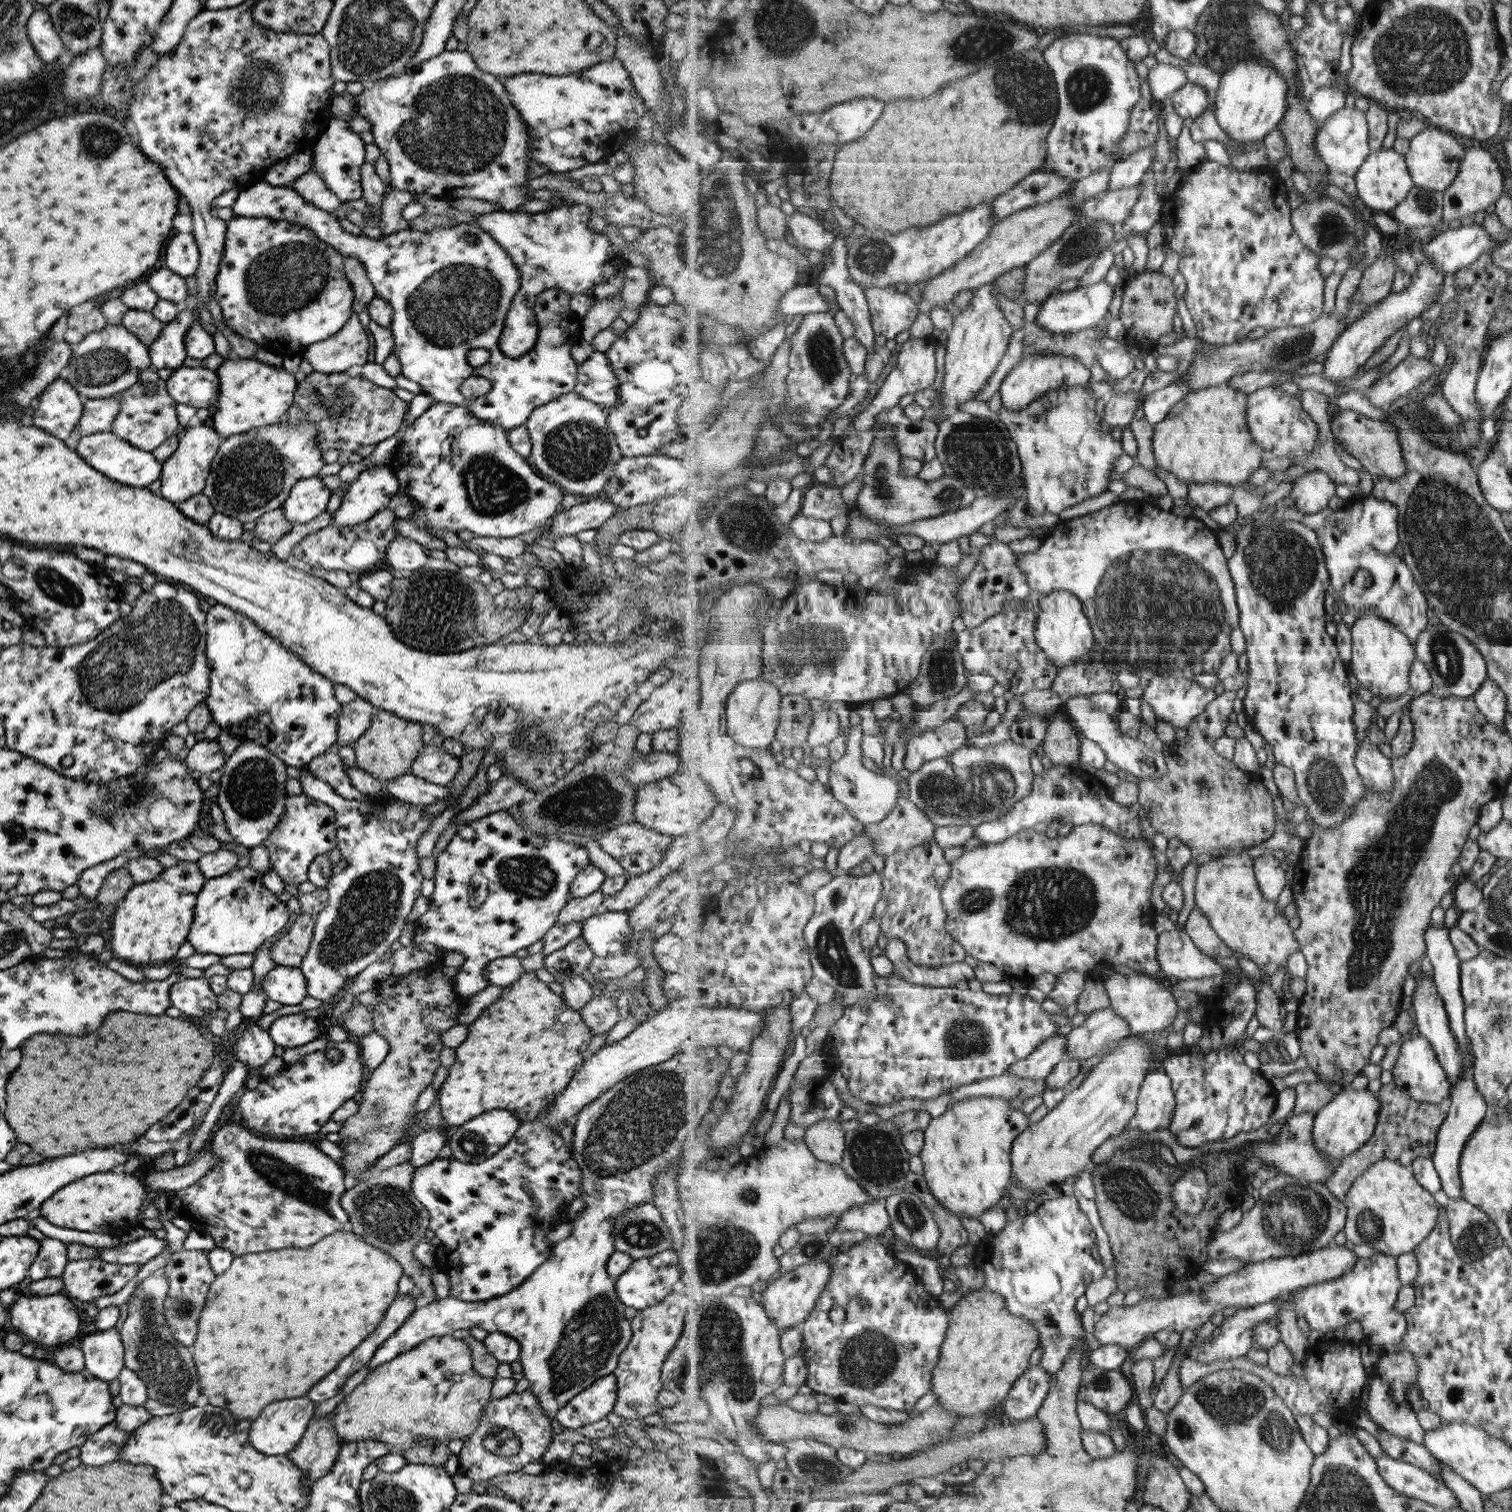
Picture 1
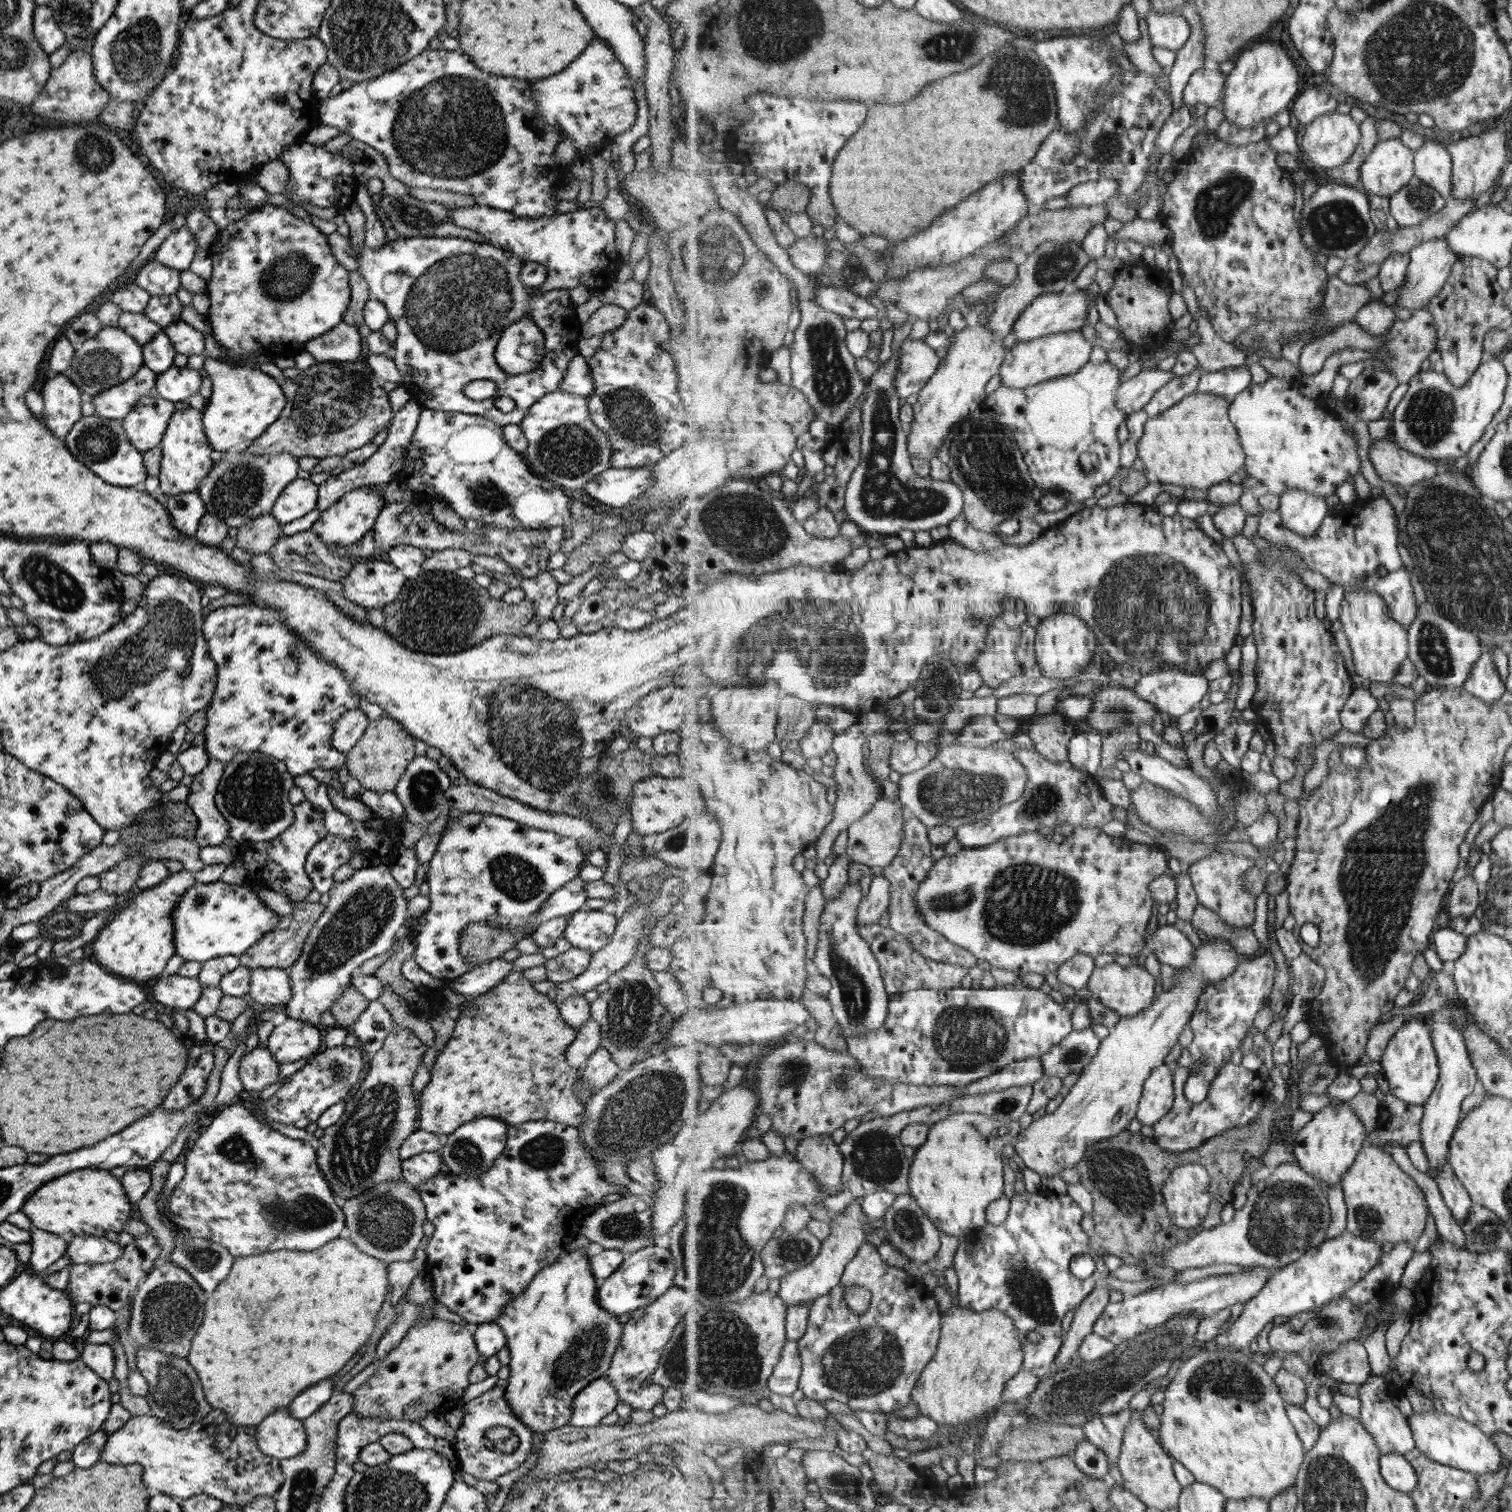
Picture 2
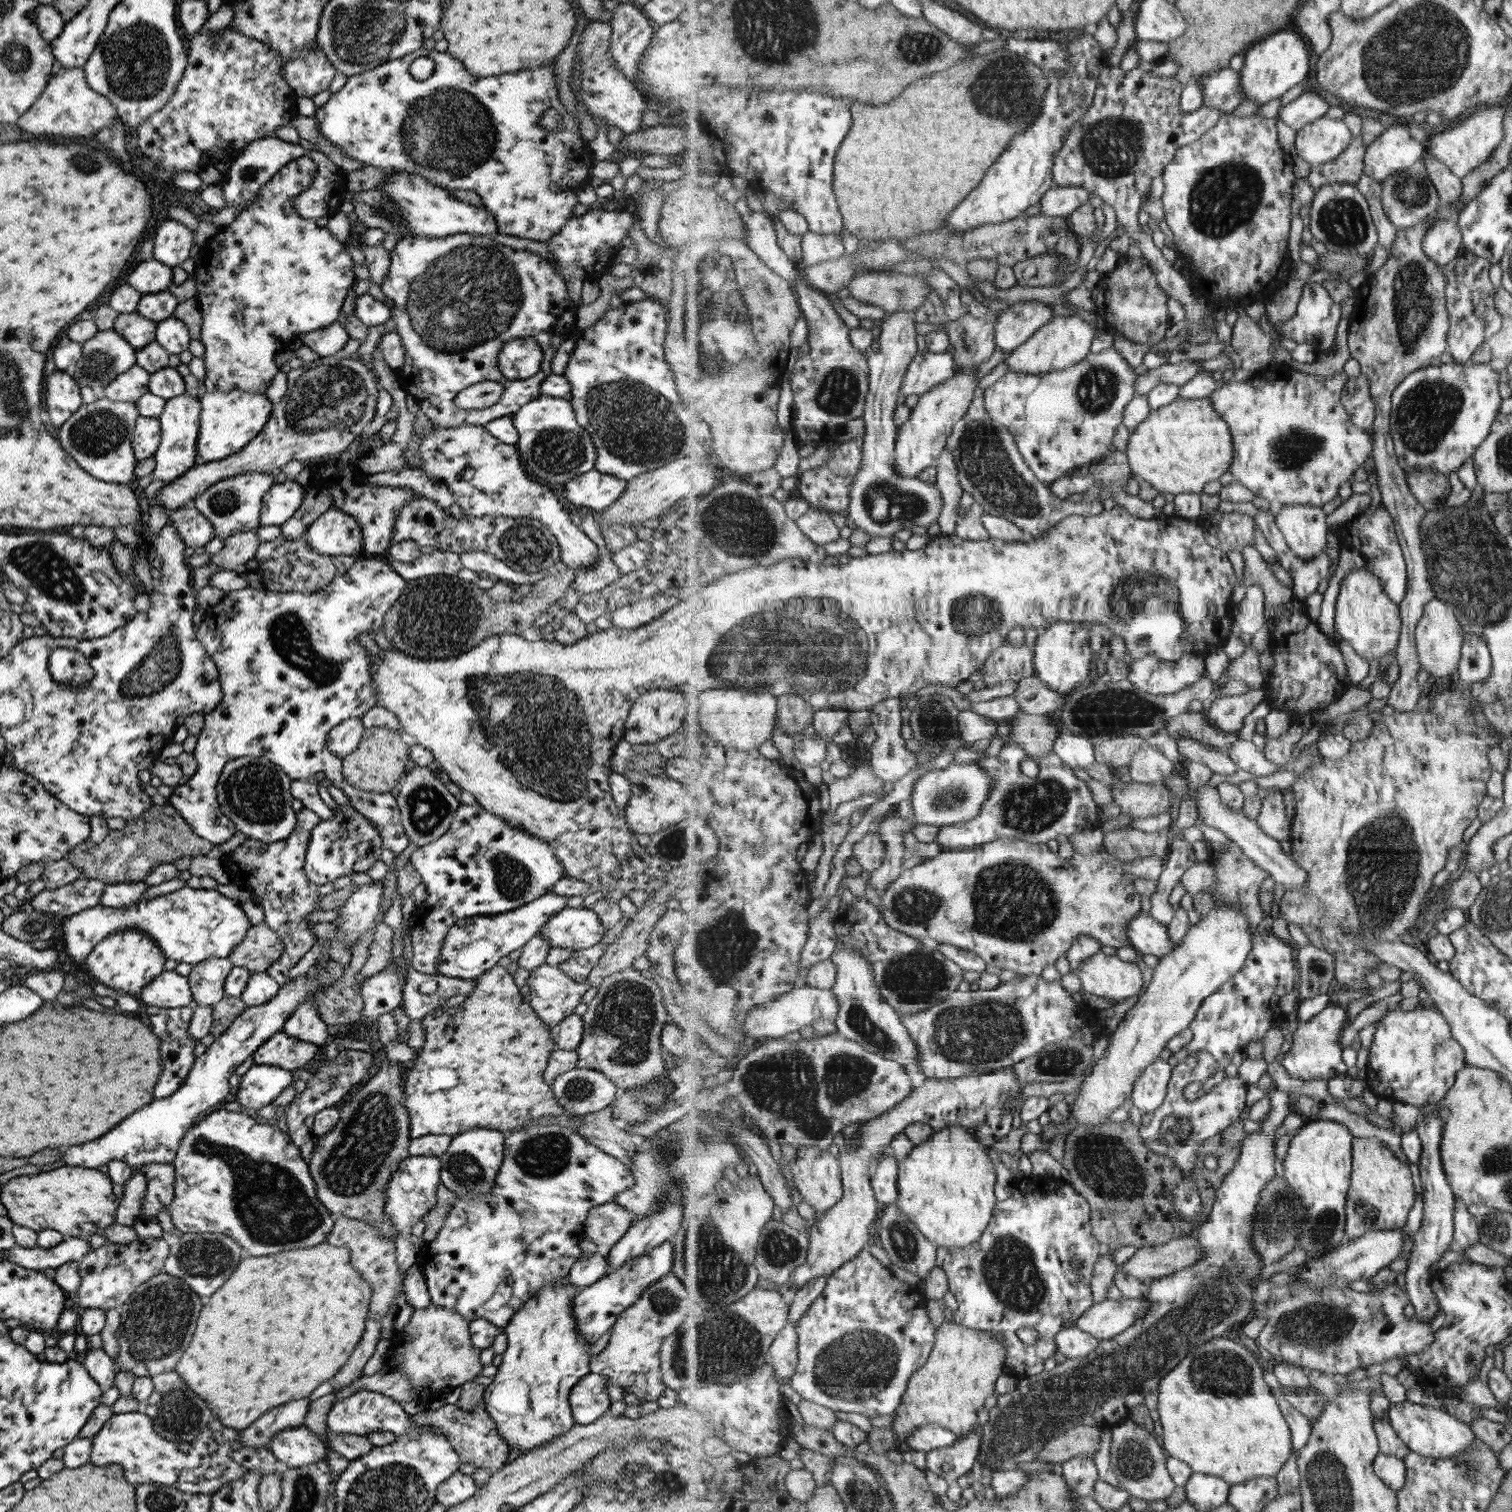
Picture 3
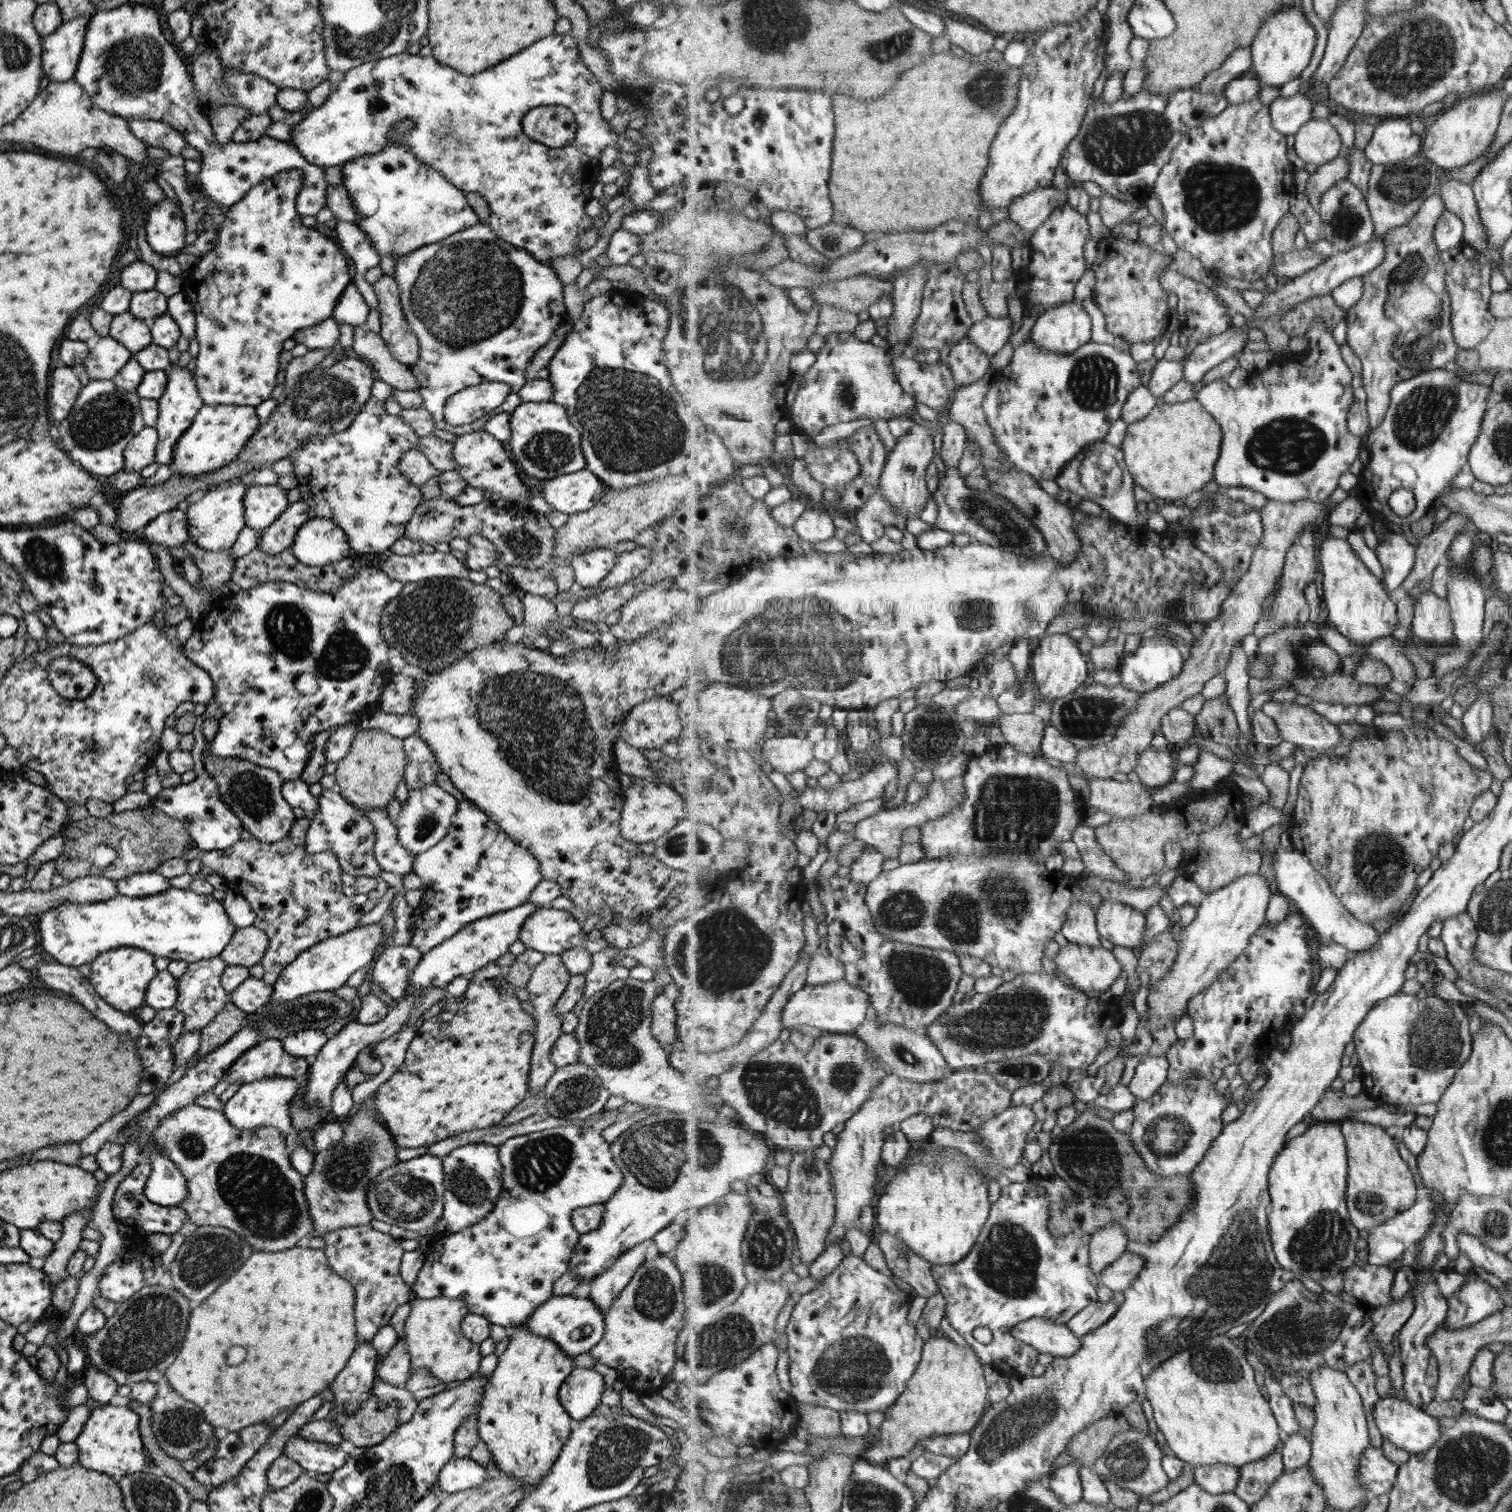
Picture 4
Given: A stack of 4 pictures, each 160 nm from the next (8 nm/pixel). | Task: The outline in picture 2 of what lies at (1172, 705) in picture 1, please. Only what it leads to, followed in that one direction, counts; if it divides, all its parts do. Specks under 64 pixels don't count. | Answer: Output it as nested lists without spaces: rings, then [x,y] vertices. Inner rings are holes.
[[[1167,663],[1152,673],[1142,674],[1133,689],[1143,700],[1152,702],[1165,717],[1174,721],[1181,714],[1191,712],[1193,706],[1205,698],[1205,694],[1210,692],[1210,681],[1203,673],[1190,673],[1180,666]]]

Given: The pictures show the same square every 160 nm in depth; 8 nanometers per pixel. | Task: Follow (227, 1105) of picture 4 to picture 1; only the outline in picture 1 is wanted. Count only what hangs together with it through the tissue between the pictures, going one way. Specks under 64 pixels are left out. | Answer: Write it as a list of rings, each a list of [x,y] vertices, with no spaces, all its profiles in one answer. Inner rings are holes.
[[[250,1018],[247,1021],[251,1023],[237,1039],[234,1056],[247,1067],[248,1077],[253,1073],[259,1073],[259,1069],[274,1056],[274,1042],[267,1030],[255,1025],[256,1018]]]

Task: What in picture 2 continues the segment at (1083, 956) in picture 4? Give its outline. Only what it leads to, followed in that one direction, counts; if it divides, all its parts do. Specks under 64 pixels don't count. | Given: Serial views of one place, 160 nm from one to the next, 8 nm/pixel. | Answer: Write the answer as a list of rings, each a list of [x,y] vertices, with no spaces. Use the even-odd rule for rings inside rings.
[[[1114,962],[1102,968],[1096,968],[1091,975],[1088,988],[1093,994],[1099,996],[1103,1005],[1117,1011],[1122,1018],[1137,1016],[1146,1011],[1147,1008],[1151,1008],[1155,1004],[1155,998],[1157,998],[1155,986],[1157,986],[1157,979],[1153,974],[1149,974],[1140,962],[1127,967]]]

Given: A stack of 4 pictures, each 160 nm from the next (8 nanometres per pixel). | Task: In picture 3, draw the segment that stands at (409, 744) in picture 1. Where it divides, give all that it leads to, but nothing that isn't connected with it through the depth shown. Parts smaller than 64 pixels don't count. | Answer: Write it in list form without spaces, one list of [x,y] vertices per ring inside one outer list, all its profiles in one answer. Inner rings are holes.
[[[384,727],[365,729],[358,742],[358,748],[351,754],[342,756],[342,779],[359,791],[389,793],[404,774],[403,768],[409,756],[409,747],[399,739],[397,733]]]

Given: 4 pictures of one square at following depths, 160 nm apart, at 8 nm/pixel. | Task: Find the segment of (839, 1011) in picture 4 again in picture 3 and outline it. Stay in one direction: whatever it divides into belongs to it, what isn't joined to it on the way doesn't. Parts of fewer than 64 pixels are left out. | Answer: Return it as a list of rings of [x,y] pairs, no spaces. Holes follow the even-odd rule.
[[[806,984],[803,988],[791,990],[791,992],[781,995],[778,1000],[759,1005],[753,1011],[748,1012],[746,1022],[743,1022],[739,1029],[743,1029],[746,1036],[759,1038],[759,1040],[781,1039],[789,1032],[799,1032],[805,1018],[817,1021],[817,1014],[819,1014],[819,1018],[823,1018],[823,1020],[836,1021],[839,1011],[839,1000],[831,990],[811,988]]]

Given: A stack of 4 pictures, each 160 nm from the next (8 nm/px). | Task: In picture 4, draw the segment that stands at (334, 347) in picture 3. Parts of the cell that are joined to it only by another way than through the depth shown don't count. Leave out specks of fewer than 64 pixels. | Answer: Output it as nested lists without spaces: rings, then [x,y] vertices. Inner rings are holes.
[[[331,316],[307,328],[300,328],[292,334],[297,344],[303,344],[308,349],[333,347],[338,339],[338,322]]]

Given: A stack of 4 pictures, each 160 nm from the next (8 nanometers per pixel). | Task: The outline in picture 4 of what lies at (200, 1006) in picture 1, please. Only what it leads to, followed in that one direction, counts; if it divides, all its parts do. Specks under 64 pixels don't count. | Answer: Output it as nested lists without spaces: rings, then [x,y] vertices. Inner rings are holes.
[[[166,970],[156,972],[145,988],[144,1005],[153,1010],[173,1008],[177,1002],[177,981]]]

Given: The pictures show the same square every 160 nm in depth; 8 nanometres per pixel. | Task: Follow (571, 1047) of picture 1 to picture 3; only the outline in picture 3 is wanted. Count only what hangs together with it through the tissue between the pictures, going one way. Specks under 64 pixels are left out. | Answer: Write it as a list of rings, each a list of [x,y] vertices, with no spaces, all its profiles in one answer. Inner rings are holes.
[[[495,965],[474,979],[475,988],[458,1007],[438,1008],[422,1018],[424,1044],[416,1051],[417,1060],[411,1068],[405,1068],[402,1078],[402,1105],[410,1122],[409,1138],[419,1138],[427,1134],[446,1134],[453,1137],[472,1128],[508,1131],[522,1126],[529,1119],[571,1117],[578,1122],[571,1129],[586,1138],[589,1144],[594,1144],[609,1156],[620,1160],[632,1174],[630,1160],[634,1155],[635,1140],[610,1119],[612,1108],[609,1105],[589,1114],[568,1114],[564,1108],[557,1106],[550,1084],[542,1079],[549,1056],[555,1050],[555,1038],[551,1038],[547,1025],[535,1016],[528,1000],[521,997],[511,976],[512,973],[506,967]]]

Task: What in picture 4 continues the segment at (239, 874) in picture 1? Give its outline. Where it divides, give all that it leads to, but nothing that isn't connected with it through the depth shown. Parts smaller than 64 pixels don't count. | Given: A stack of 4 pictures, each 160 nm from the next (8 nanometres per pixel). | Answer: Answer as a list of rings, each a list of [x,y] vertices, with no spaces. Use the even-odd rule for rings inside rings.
[[[174,887],[151,896],[115,895],[109,900],[90,903],[65,901],[53,908],[48,908],[45,912],[40,912],[33,918],[37,926],[37,946],[41,955],[53,960],[54,963],[75,968],[89,965],[99,954],[119,947],[139,948],[154,958],[161,957],[169,961],[183,960],[191,964],[191,962],[218,957],[235,932],[235,926],[229,922],[221,907],[221,901],[217,901],[211,894],[195,894],[189,889]]]

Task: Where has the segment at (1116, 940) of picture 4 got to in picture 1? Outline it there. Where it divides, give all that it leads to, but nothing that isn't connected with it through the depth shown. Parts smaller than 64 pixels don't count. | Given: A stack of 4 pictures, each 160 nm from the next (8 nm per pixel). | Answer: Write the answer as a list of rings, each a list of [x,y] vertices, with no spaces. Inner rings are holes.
[[[1164,932],[1160,934],[1158,940],[1158,962],[1162,966],[1161,977],[1163,979],[1167,976],[1174,976],[1176,979],[1193,978],[1193,980],[1197,980],[1197,978],[1209,978],[1210,976],[1223,977],[1224,974],[1227,974],[1227,970],[1223,966],[1203,954],[1195,942],[1183,932]]]

